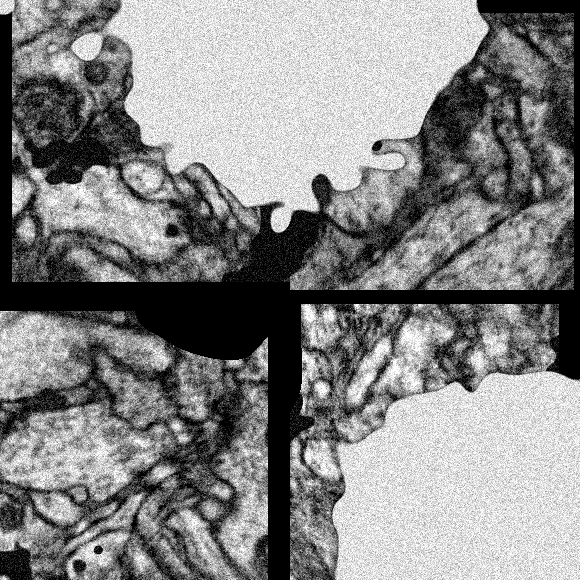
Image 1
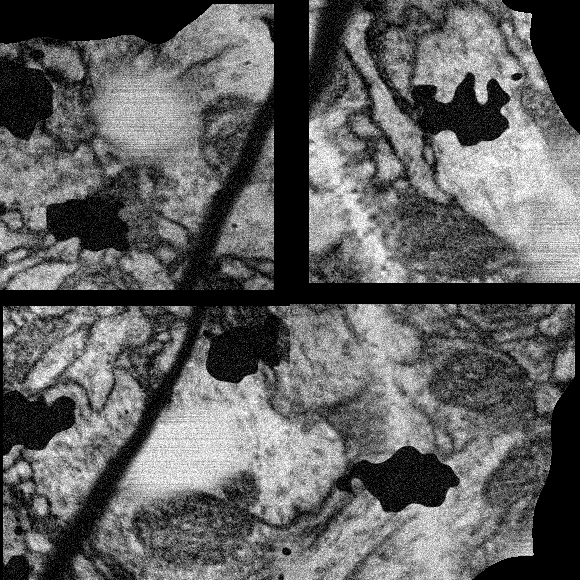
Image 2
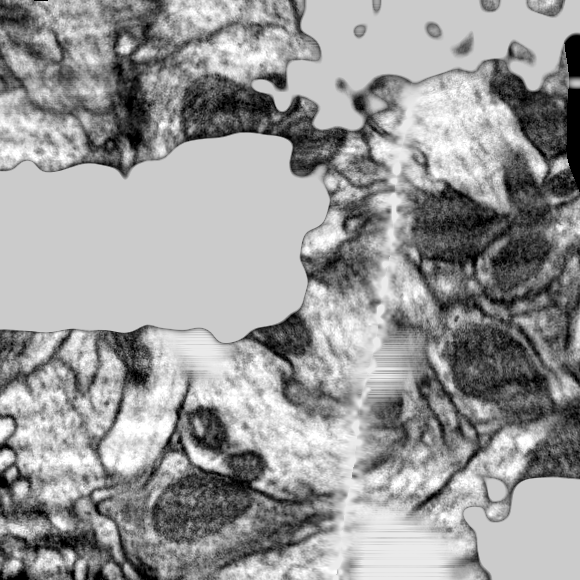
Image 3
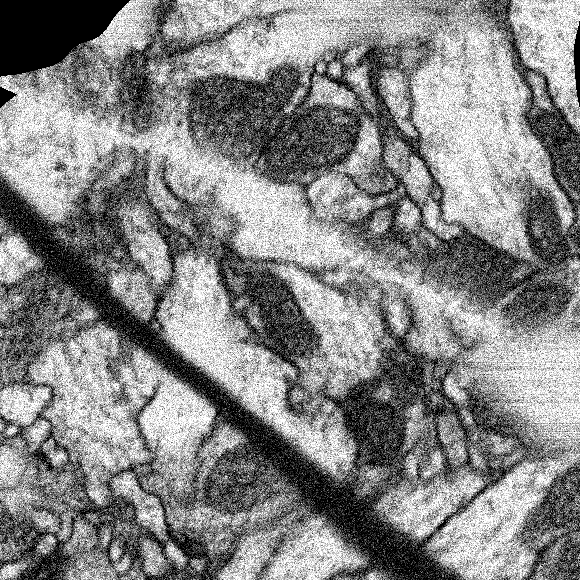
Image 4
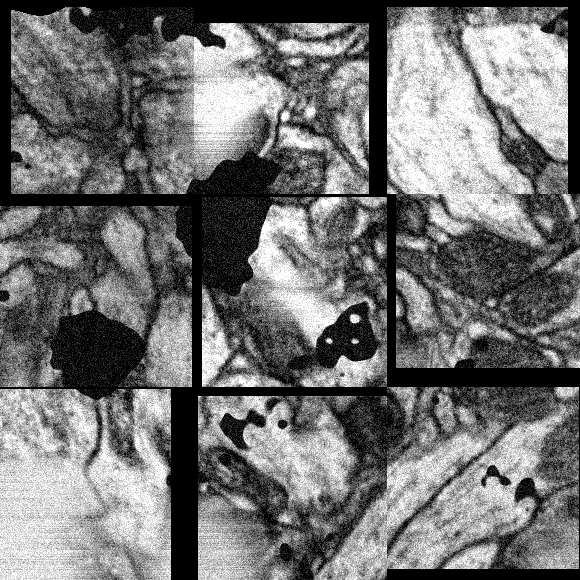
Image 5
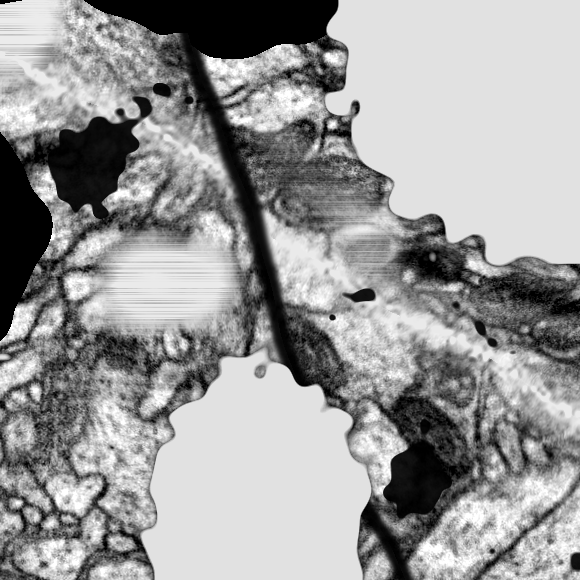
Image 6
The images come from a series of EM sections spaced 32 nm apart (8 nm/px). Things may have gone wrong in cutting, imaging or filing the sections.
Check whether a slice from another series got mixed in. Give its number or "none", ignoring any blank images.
none

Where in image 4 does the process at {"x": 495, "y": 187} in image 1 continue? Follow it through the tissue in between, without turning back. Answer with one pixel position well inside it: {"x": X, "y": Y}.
{"x": 434, "y": 466}

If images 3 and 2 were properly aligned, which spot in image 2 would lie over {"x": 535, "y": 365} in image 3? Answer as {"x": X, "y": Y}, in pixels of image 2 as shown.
{"x": 520, "y": 378}

